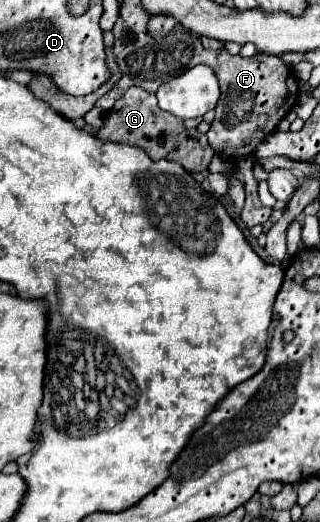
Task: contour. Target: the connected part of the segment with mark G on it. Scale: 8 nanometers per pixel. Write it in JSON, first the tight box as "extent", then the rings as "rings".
{"extent":[95,86,215,174],"rings":[[[131,86],[115,102],[115,106],[105,116],[103,126],[95,132],[95,138],[99,138],[101,142],[119,142],[119,144],[137,146],[153,160],[165,158],[165,160],[179,162],[189,174],[205,172],[211,164],[211,158],[215,156],[205,134],[197,130],[187,130],[177,116],[169,112],[161,112],[155,94],[147,92],[141,86]]]}

